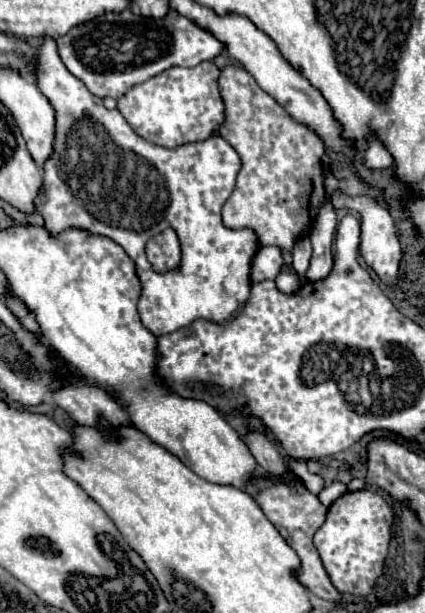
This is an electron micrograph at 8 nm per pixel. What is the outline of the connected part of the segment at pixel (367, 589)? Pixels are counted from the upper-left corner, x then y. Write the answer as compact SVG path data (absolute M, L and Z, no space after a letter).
M358 490L342 494L330 508L326 522L314 536L314 546L332 584L350 596L368 596L384 570L392 540L394 512L386 500L372 490Z

